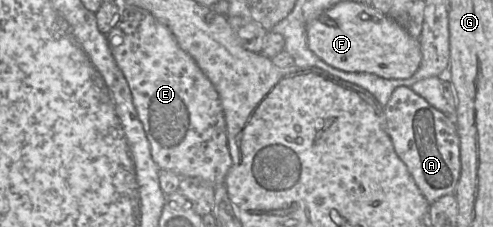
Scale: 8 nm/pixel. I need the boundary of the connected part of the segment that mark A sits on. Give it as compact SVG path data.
M407 86L393 91L384 113L394 150L429 204L444 195L454 194L461 172L456 124Z

